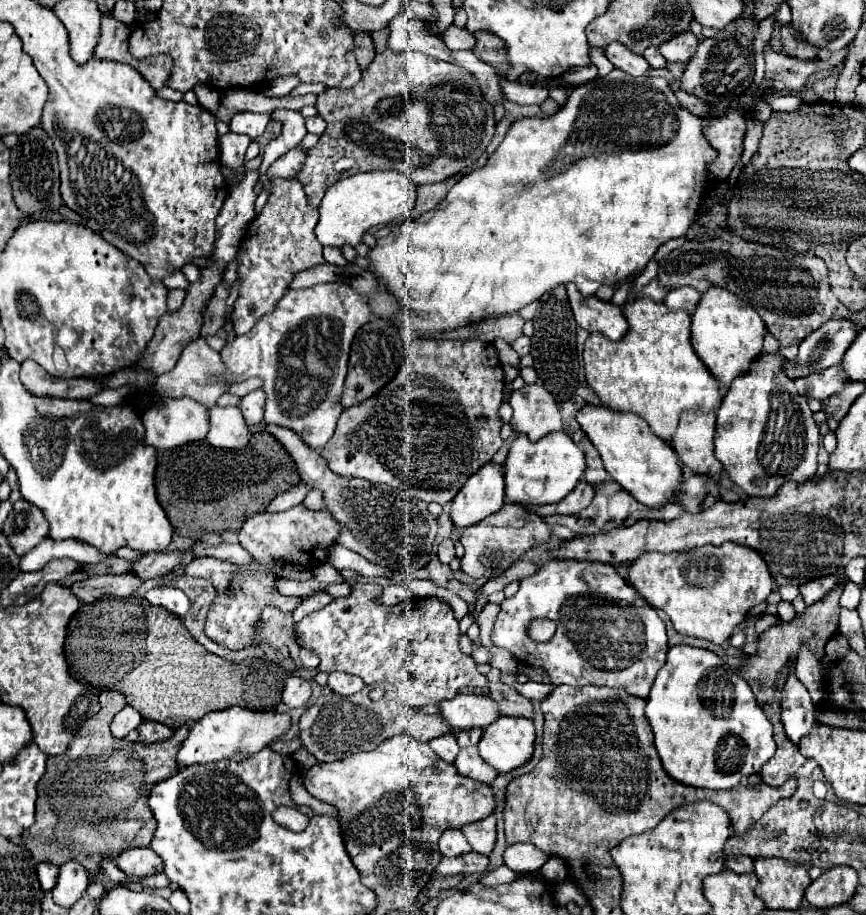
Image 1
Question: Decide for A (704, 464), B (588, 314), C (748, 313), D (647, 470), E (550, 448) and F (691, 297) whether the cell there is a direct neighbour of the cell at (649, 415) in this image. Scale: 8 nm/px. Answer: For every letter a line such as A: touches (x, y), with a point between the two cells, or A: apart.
A: touches (685, 410)
B: touches (608, 337)
C: touches (699, 357)
D: touches (640, 416)
E: apart
F: touches (676, 309)

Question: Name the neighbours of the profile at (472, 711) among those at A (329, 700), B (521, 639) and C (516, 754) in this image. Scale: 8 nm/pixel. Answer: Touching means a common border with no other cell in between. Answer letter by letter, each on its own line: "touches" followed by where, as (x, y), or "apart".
A: touches (448, 721)
B: apart
C: touches (493, 722)

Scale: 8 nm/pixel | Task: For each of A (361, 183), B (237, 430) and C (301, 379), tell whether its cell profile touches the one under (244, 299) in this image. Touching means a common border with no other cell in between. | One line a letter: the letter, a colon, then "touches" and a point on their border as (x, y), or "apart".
A: touches (314, 228)
B: apart
C: touches (265, 315)

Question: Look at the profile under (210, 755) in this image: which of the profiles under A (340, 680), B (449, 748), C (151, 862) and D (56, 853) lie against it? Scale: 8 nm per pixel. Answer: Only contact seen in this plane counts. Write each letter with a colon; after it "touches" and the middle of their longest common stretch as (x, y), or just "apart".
A: apart
B: apart
C: apart
D: touches (179, 748)

